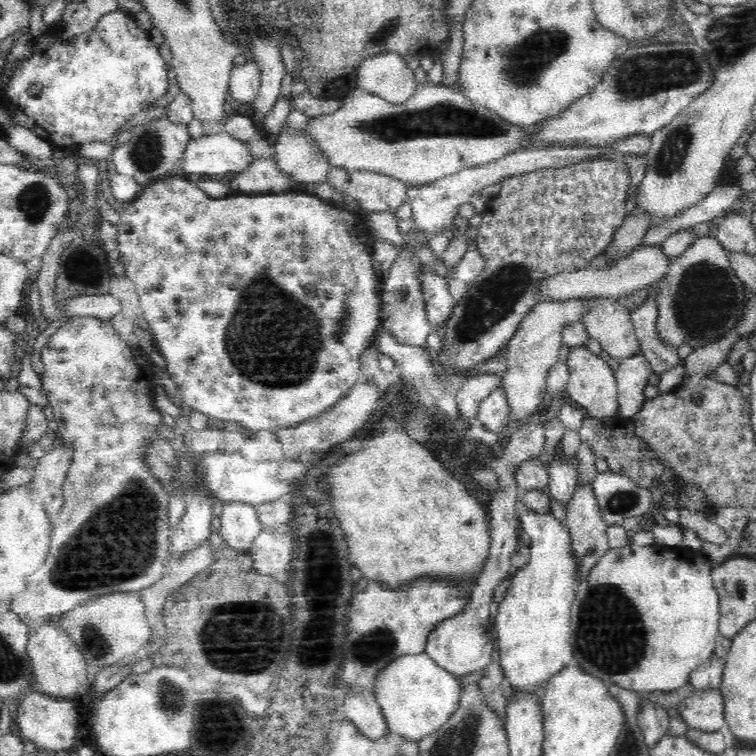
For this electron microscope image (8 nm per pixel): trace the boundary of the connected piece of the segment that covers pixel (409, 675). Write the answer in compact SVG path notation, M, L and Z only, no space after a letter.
M425 652L404 654L388 662L374 682L374 694L389 732L420 740L440 730L460 706L460 679L440 668Z

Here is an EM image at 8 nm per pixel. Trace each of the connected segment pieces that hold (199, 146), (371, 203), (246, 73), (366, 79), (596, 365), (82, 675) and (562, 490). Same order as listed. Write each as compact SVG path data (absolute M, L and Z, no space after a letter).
M222 129L208 130L200 138L190 138L180 158L178 170L186 174L228 174L244 172L256 156L248 144Z
M328 170L328 182L338 191L354 197L369 212L390 212L407 202L409 186L394 177L372 171Z
M248 60L242 66L234 66L230 72L229 100L233 106L251 103L262 84L262 73L255 61Z
M397 52L376 54L364 60L357 69L357 87L366 89L392 104L404 104L420 86L414 77L414 69L408 67Z
M586 347L570 349L567 360L569 382L567 385L568 399L580 408L588 411L592 418L603 424L613 423L618 415L617 381L615 371L610 369L605 357L596 356Z
M47 622L36 631L30 631L30 638L26 642L26 654L32 663L32 680L30 685L34 691L53 697L71 699L76 696L78 687L86 683L88 678L88 664L74 639L60 628L50 626Z
M555 454L552 461L549 461L548 486L549 495L554 500L560 500L562 506L568 506L574 492L576 492L576 484L578 484L578 470L570 464L570 460L562 459L560 454Z

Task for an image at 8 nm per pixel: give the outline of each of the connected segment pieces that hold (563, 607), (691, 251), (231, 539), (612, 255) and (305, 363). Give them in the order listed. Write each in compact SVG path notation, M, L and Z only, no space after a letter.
M520 507L518 518L522 523L523 541L529 546L528 564L511 575L512 582L508 586L504 601L499 604L494 626L498 633L500 666L509 688L517 692L539 692L544 688L545 681L567 665L574 664L569 638L572 634L572 602L577 594L576 588L580 584L579 558L575 557L571 549L572 539L568 527L551 512L538 514Z
M714 233L698 237L678 258L671 261L670 268L663 280L657 286L654 297L658 311L658 337L662 343L674 345L679 349L682 344L688 344L692 349L700 349L716 343L724 334L734 331L742 321L744 302L746 302L745 284L735 275L730 257Z
M230 501L222 507L219 531L224 544L236 551L249 552L254 539L263 531L256 507L240 501Z
M636 208L627 215L614 233L612 242L605 249L606 266L610 267L621 258L632 254L642 244L650 223L651 216L647 212L643 212L641 208Z
M178 176L160 178L158 182L148 184L140 190L140 194L134 198L134 202L125 204L120 210L120 221L119 225L116 226L118 229L117 235L117 250L121 253L123 260L126 263L126 278L131 280L135 284L139 296L139 306L143 312L145 320L149 323L151 329L151 337L154 341L153 346L155 350L162 354L165 361L167 362L167 371L170 377L178 385L178 392L180 392L183 398L183 406L189 410L196 410L204 413L212 418L218 418L223 420L228 426L241 425L243 428L249 430L270 430L277 432L284 428L294 428L310 420L310 418L316 418L320 416L326 410L332 409L333 405L336 405L348 392L359 382L360 371L360 359L365 354L368 348L371 348L374 340L377 337L377 332L382 326L383 319L381 318L382 313L382 297L383 287L380 282L380 278L376 275L374 270L374 263L372 263L372 253L370 251L370 236L369 230L364 225L364 220L355 212L349 211L348 209L339 209L338 207L332 207L324 203L324 199L316 197L314 195L302 193L278 193L278 194L239 194L235 193L230 197L222 197L219 199L210 198L196 183L189 181L189 179L179 178Z

